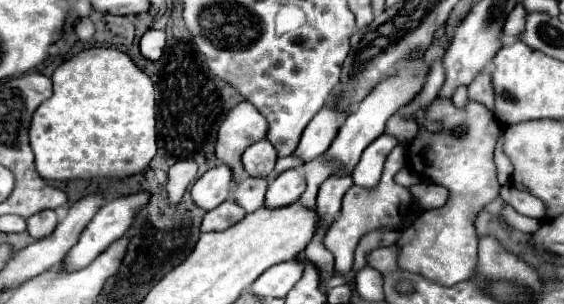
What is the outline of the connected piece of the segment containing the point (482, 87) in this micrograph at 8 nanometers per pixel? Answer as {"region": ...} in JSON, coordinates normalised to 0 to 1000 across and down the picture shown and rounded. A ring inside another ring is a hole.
{"region":[[[858,227],[855,247],[848,247],[840,273],[833,273],[830,319],[848,339],[858,339],[865,359],[876,359],[876,299],[872,299],[872,260],[869,260],[865,227]]]}

